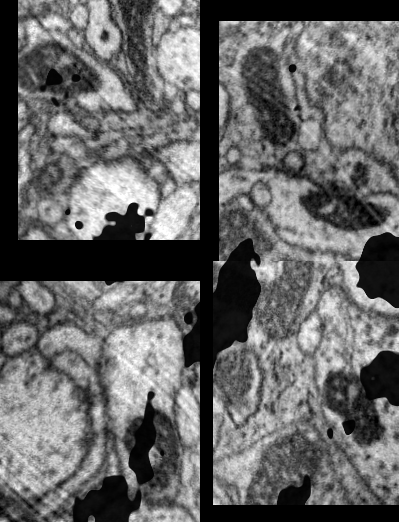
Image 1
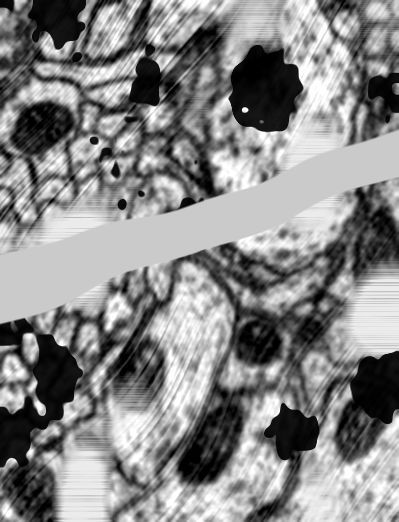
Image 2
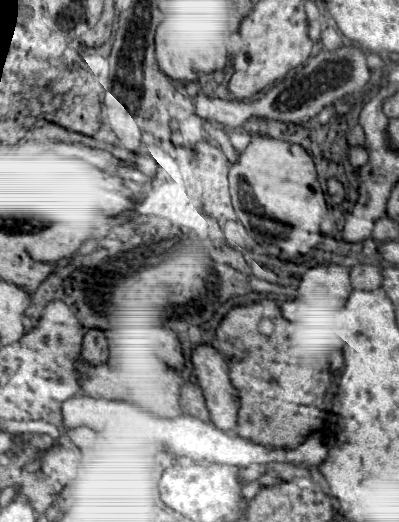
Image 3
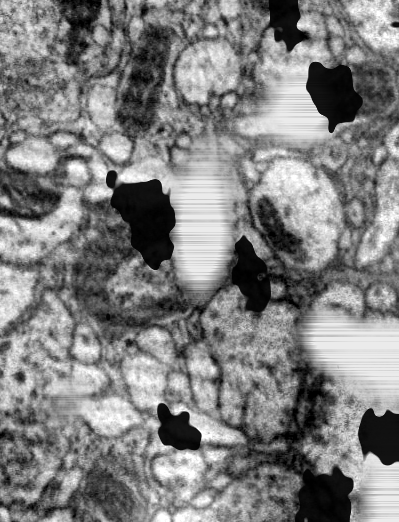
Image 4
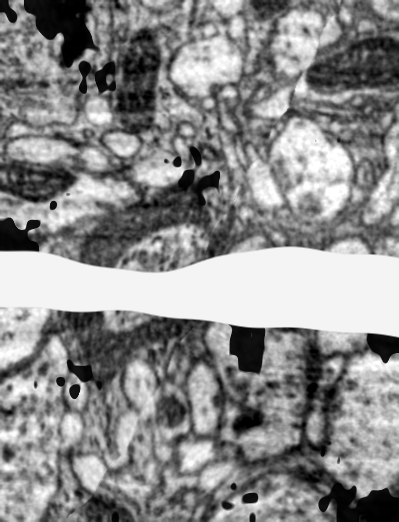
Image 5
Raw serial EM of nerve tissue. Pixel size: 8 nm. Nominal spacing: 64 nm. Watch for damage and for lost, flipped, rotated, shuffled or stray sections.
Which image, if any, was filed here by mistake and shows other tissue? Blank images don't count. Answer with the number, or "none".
2

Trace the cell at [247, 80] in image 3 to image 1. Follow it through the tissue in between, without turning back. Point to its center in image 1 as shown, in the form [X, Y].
[101, 35]

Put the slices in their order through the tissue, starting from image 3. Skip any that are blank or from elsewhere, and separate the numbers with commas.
3, 4, 5, 1

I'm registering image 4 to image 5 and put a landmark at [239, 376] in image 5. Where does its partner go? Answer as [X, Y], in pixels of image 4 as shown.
[235, 362]

